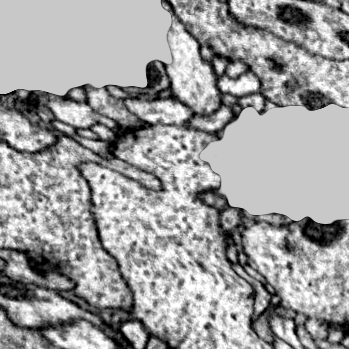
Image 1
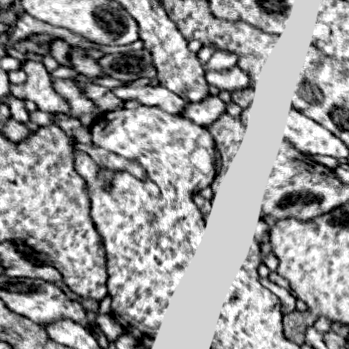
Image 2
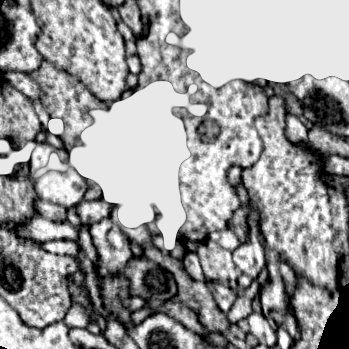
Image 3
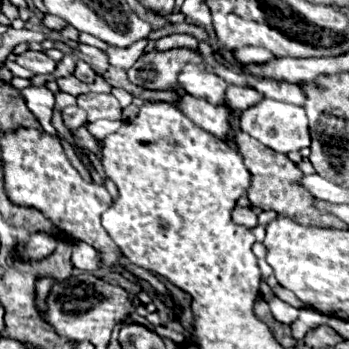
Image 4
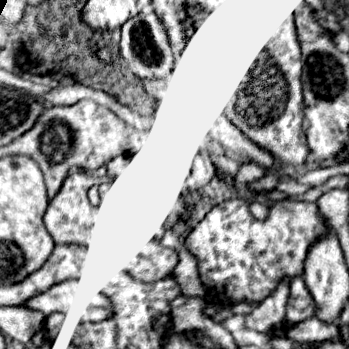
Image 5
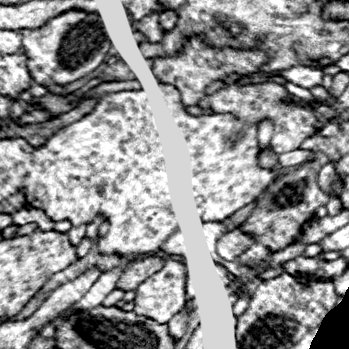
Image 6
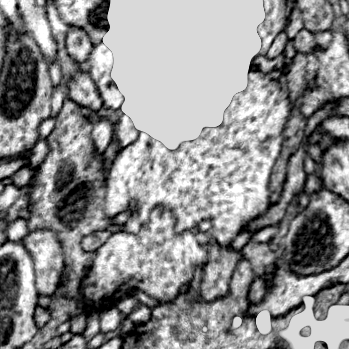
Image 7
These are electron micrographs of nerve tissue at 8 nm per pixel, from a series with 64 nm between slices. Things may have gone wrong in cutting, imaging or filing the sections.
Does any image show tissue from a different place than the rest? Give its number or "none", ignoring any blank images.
5

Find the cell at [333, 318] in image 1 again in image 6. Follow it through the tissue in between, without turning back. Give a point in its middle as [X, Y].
[4, 278]

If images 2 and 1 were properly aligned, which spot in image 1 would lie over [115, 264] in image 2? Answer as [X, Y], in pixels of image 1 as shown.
[130, 266]

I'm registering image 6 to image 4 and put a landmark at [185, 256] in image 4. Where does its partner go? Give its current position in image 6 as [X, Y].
[88, 148]

